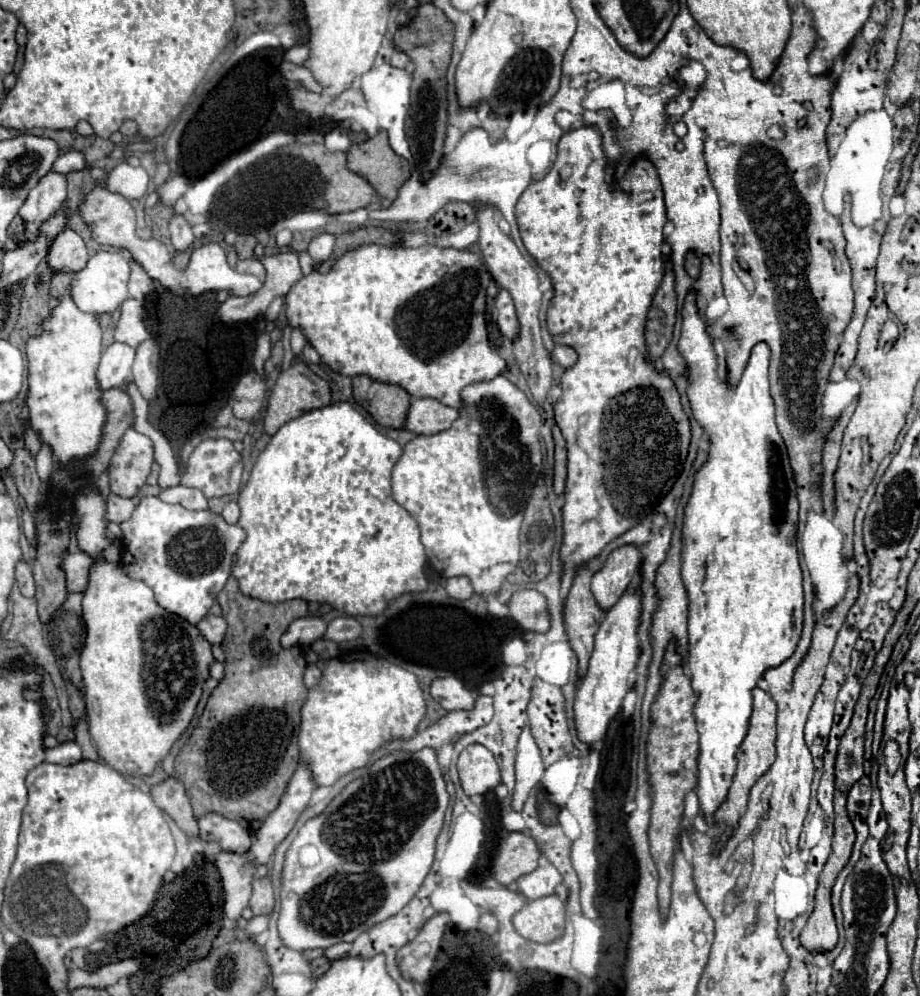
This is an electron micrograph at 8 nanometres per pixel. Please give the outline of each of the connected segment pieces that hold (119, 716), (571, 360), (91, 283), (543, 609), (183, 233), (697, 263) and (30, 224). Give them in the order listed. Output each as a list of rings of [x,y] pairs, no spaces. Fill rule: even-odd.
[[[97,560],[91,566],[89,586],[83,598],[83,618],[87,622],[87,642],[81,654],[81,676],[85,686],[85,704],[89,734],[99,758],[113,770],[127,776],[151,776],[159,762],[169,754],[177,738],[187,730],[201,700],[203,684],[215,662],[211,644],[197,626],[165,612],[153,596],[153,590],[127,578],[119,564]]]
[[[555,346],[555,348],[551,350],[551,356],[549,356],[549,358],[551,358],[555,364],[559,364],[559,366],[569,368],[569,366],[575,364],[577,354],[575,354],[575,350],[571,350],[569,346]]]
[[[97,252],[93,254],[85,268],[73,274],[69,284],[69,294],[79,310],[89,314],[111,314],[115,312],[127,298],[127,280],[129,280],[129,262],[119,252]]]
[[[533,588],[517,590],[507,602],[511,618],[529,632],[547,632],[549,630],[549,614],[545,596]]]
[[[173,214],[171,222],[169,222],[169,230],[171,230],[171,244],[173,244],[175,252],[185,252],[193,244],[193,240],[195,240],[193,228],[179,214]]]
[[[687,252],[685,256],[685,270],[691,278],[697,278],[699,276],[699,270],[701,270],[701,260],[695,252]]]
[[[49,172],[31,190],[27,202],[21,206],[19,216],[25,222],[25,240],[33,242],[41,234],[43,222],[55,216],[67,198],[67,178],[57,172]]]

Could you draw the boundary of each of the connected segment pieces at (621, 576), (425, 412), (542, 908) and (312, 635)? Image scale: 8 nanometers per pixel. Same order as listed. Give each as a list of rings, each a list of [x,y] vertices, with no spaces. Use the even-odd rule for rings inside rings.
[[[621,546],[607,556],[605,566],[591,580],[593,598],[601,610],[607,612],[623,596],[639,570],[639,562],[637,546]]]
[[[417,398],[411,402],[405,418],[405,428],[415,434],[435,434],[447,430],[459,416],[455,408],[443,406],[435,398]]]
[[[555,894],[531,900],[513,916],[513,926],[527,940],[551,942],[565,930],[565,902]]]
[[[321,616],[297,618],[289,624],[287,632],[281,636],[281,646],[291,648],[297,644],[311,644],[325,634],[325,628],[327,628],[327,622]]]

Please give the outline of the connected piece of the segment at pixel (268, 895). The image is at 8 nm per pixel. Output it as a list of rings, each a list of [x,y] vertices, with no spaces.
[[[269,876],[253,880],[253,894],[249,900],[253,914],[269,914],[273,910],[273,886]]]

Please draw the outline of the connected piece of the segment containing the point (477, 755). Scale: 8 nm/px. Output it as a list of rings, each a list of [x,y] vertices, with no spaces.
[[[479,744],[467,746],[457,762],[461,786],[467,796],[485,794],[499,784],[499,766],[493,754]]]

